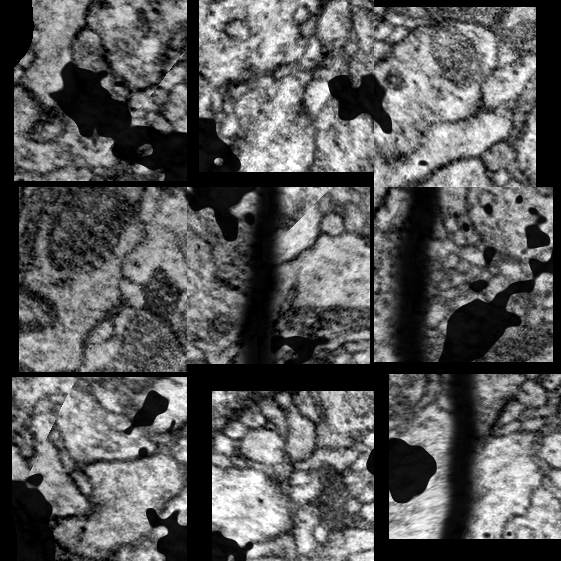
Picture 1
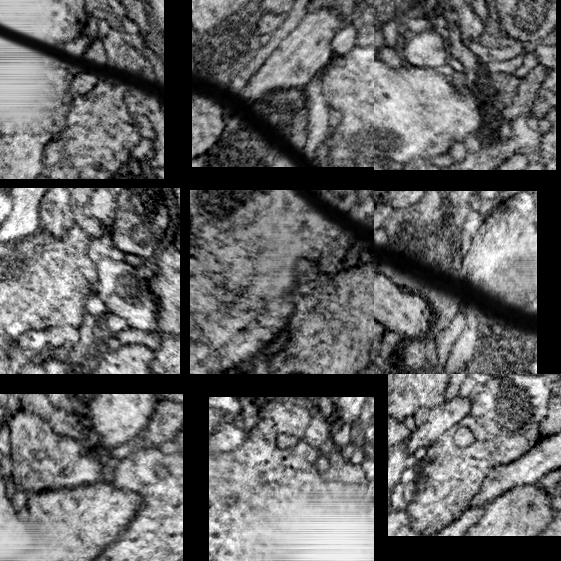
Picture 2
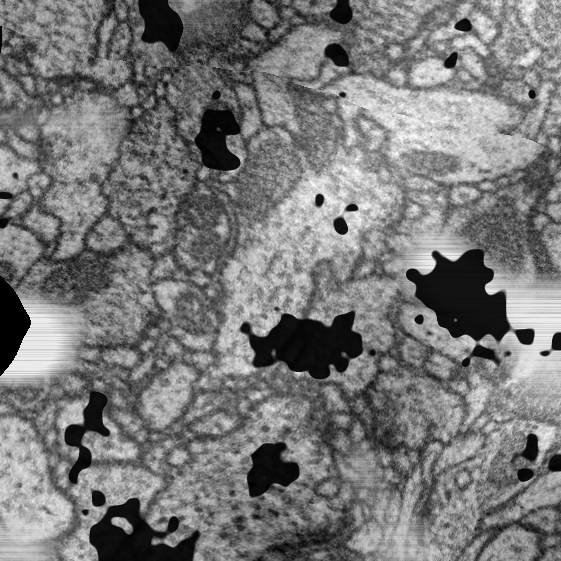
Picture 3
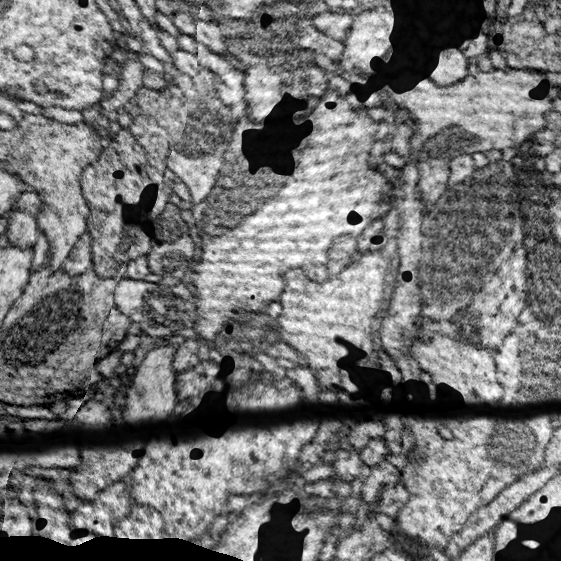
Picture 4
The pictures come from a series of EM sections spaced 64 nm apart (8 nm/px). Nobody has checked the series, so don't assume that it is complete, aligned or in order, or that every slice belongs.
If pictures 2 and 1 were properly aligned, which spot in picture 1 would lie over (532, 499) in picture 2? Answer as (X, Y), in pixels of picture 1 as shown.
(481, 168)

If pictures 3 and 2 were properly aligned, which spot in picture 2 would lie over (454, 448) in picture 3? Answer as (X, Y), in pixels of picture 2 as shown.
(451, 407)

